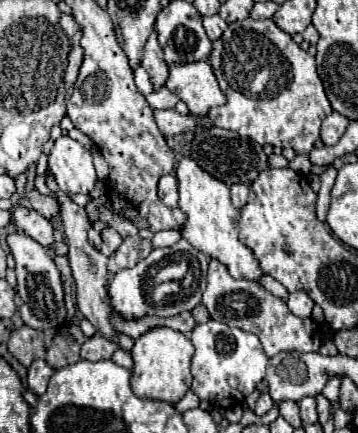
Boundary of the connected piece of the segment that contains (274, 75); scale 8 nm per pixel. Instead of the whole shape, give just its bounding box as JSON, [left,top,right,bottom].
[207,18,333,160]

